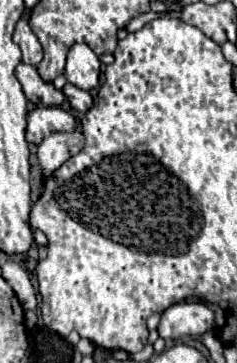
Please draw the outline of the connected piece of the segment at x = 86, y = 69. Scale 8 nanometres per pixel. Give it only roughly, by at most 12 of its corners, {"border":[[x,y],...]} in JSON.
{"border":[[73,45],[65,77],[91,91],[99,83],[101,61],[89,45]]}

